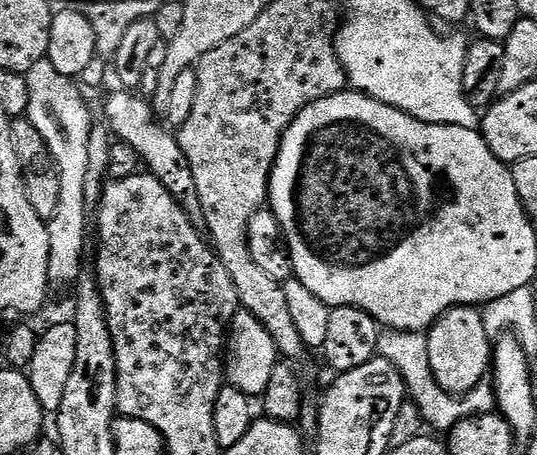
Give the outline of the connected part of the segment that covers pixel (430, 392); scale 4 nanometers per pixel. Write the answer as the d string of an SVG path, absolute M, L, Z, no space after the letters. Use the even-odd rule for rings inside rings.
M385 329L378 340L379 357L390 360L394 368L402 376L406 387L407 397L414 405L420 409L420 414L436 430L446 432L451 426L462 418L468 418L471 414L491 414L493 413L496 396L487 381L477 383L476 387L468 391L467 394L453 396L447 394L434 380L432 369L430 368L430 356L428 355L428 339L423 333L414 330Z

